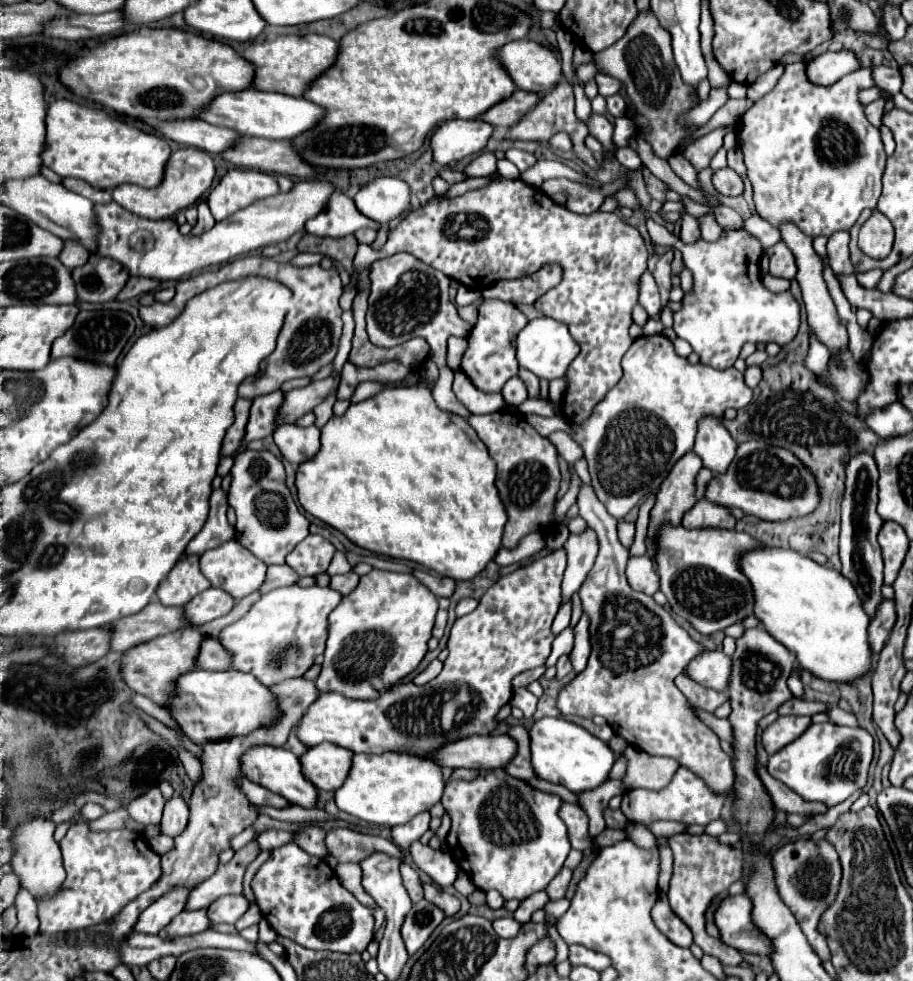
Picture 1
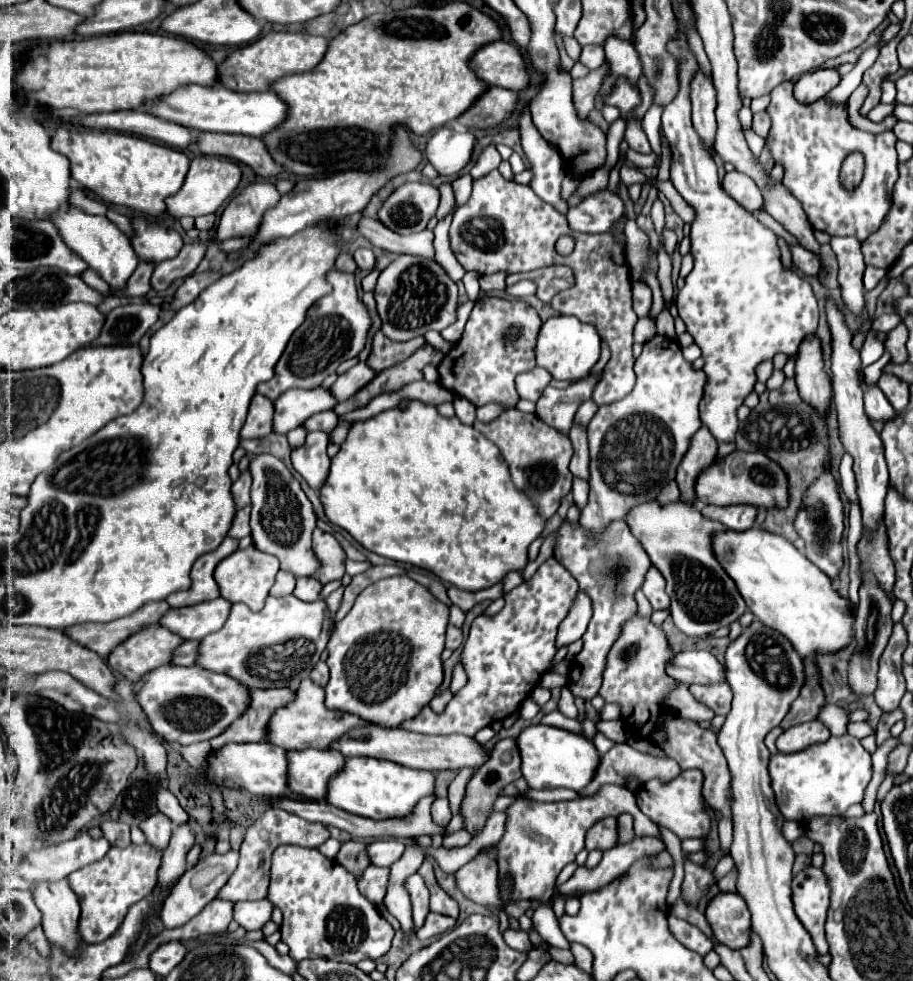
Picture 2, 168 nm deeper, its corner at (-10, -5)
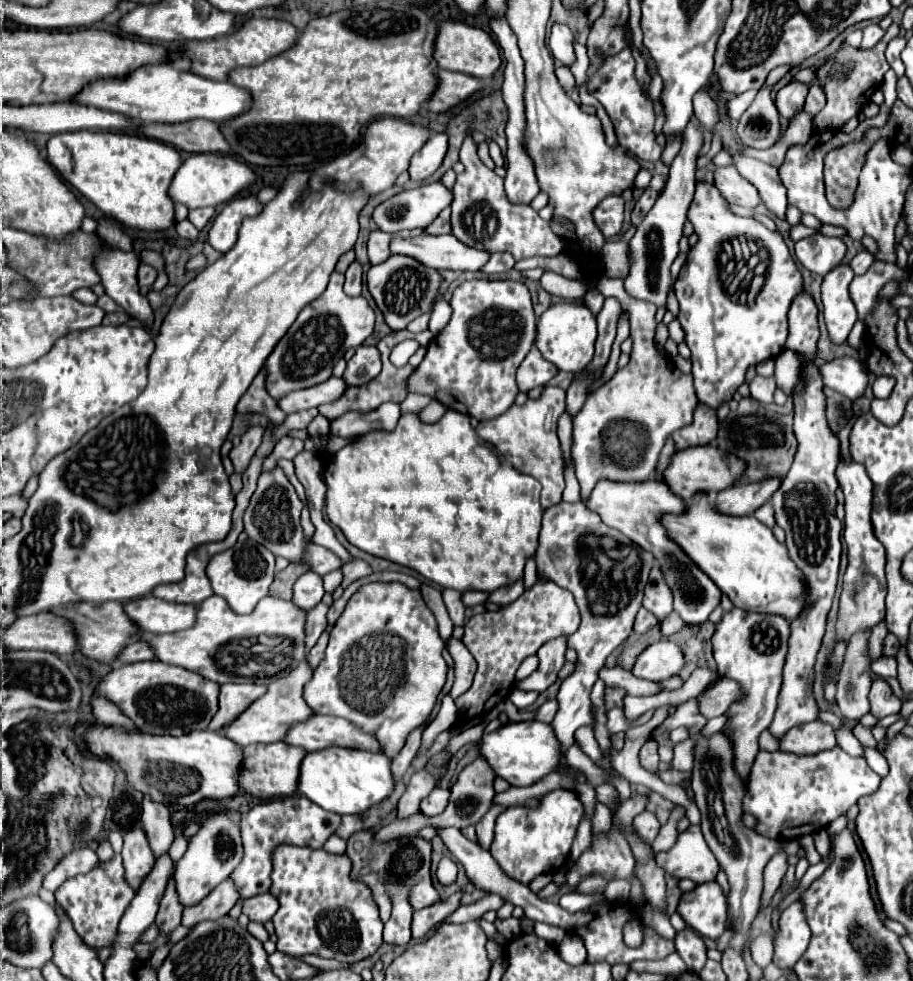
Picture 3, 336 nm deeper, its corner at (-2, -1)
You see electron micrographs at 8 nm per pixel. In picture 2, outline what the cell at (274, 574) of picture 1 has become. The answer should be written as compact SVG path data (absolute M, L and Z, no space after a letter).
M296 577L296 587L294 587L294 595L302 601L314 601L320 599L318 593L322 589L322 583L318 583L312 577Z

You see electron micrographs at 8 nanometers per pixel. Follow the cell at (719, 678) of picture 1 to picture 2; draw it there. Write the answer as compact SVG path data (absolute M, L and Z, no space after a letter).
M682 651L670 663L670 677L688 685L714 685L726 681L726 667L710 651Z

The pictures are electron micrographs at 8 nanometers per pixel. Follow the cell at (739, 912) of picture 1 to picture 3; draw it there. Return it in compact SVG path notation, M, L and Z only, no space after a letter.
M716 881L696 885L678 901L680 917L702 937L718 939L726 927L726 897Z

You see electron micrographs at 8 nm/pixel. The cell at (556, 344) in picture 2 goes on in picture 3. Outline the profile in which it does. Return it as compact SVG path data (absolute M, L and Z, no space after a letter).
M564 301L552 305L538 319L538 335L536 345L544 359L558 365L560 371L578 373L586 369L586 365L594 357L594 341L596 341L596 317L594 313L580 301Z

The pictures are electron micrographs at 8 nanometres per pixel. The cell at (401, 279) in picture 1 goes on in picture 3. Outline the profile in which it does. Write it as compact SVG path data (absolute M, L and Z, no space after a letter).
M390 255L384 263L372 265L368 271L368 289L390 329L404 329L412 319L426 313L438 295L440 281L442 277L436 269L426 267L408 255Z

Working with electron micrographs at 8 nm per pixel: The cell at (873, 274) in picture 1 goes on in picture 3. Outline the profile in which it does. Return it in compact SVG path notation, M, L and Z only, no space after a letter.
M862 249L848 265L850 265L850 269L852 269L856 275L862 275L862 273L868 271L868 267L870 267L872 263L874 263L874 255L872 255L870 251Z

